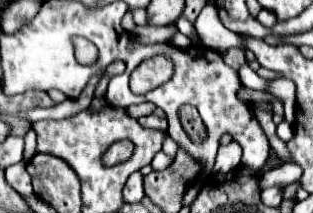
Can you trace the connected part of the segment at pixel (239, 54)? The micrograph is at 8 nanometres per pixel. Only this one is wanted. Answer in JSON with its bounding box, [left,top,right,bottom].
[222,48,246,70]

